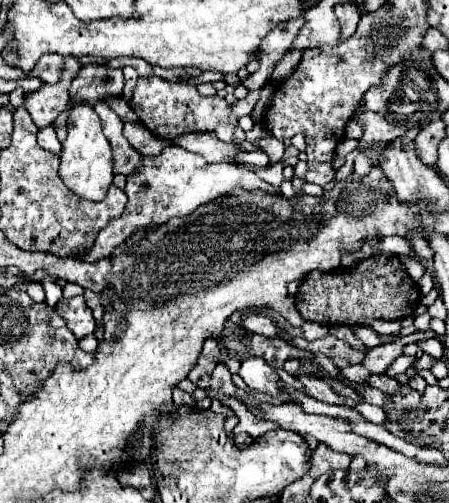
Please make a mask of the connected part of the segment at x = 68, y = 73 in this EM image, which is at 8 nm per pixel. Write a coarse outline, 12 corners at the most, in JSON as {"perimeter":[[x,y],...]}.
{"perimeter":[[67,58],[61,80],[25,96],[37,128],[49,126],[69,104],[69,86],[81,70]]}

